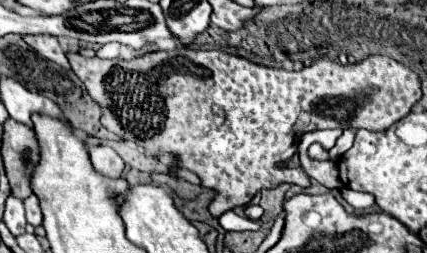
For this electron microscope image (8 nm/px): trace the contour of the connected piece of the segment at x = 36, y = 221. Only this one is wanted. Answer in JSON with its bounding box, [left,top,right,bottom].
[25,194,41,226]

